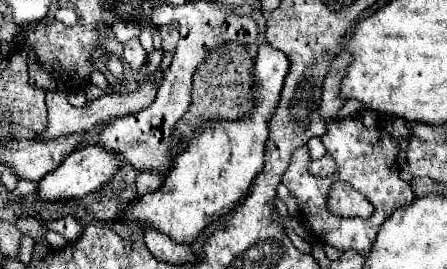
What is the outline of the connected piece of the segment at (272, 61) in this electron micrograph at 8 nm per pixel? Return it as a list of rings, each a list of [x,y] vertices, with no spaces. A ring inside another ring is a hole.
[[[259,45],[255,59],[255,113],[239,121],[207,121],[201,125],[189,147],[175,157],[175,167],[167,173],[159,191],[137,197],[121,211],[121,221],[137,233],[137,229],[157,229],[169,235],[175,243],[189,245],[205,229],[205,217],[227,215],[239,201],[249,195],[249,187],[263,169],[267,123],[275,113],[289,59],[283,51],[271,45]]]

